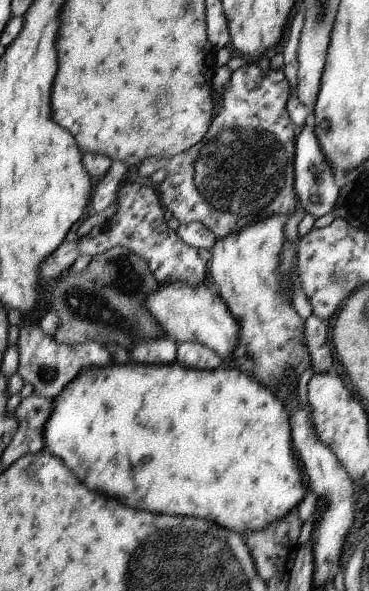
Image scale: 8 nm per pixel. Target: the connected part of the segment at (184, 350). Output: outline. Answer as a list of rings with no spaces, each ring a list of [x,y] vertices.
[[[201,342],[179,343],[176,361],[185,368],[199,368],[199,370],[215,370],[227,364],[211,348]]]

